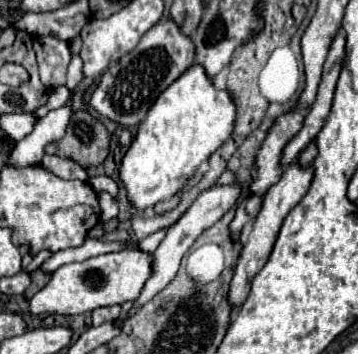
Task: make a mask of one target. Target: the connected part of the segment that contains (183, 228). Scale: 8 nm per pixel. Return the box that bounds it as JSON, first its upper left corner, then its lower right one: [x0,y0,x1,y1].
[127,183,241,315]

